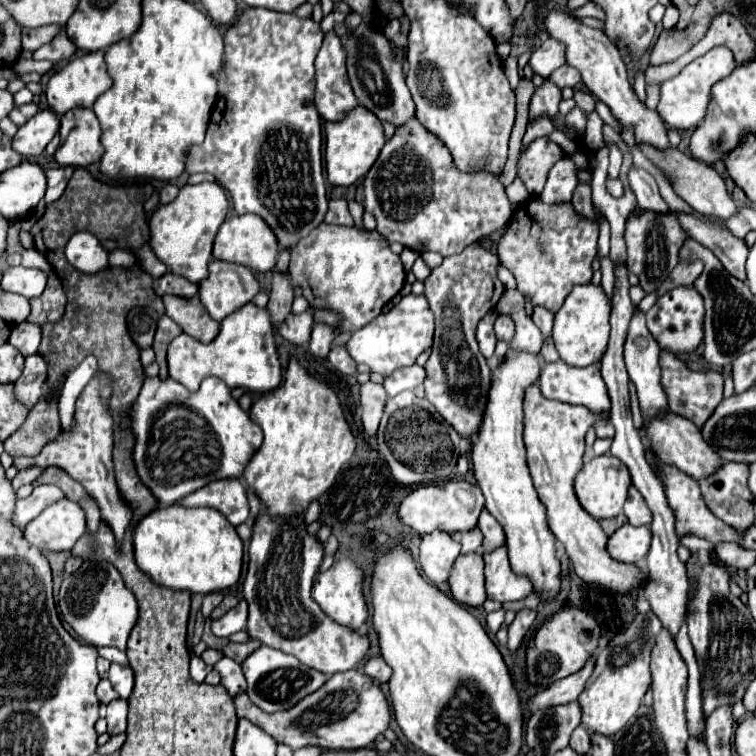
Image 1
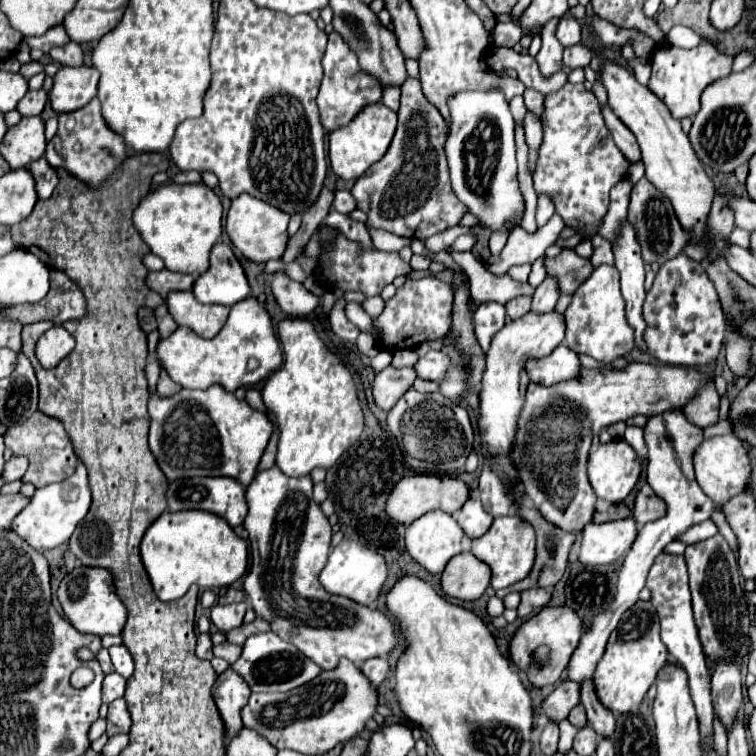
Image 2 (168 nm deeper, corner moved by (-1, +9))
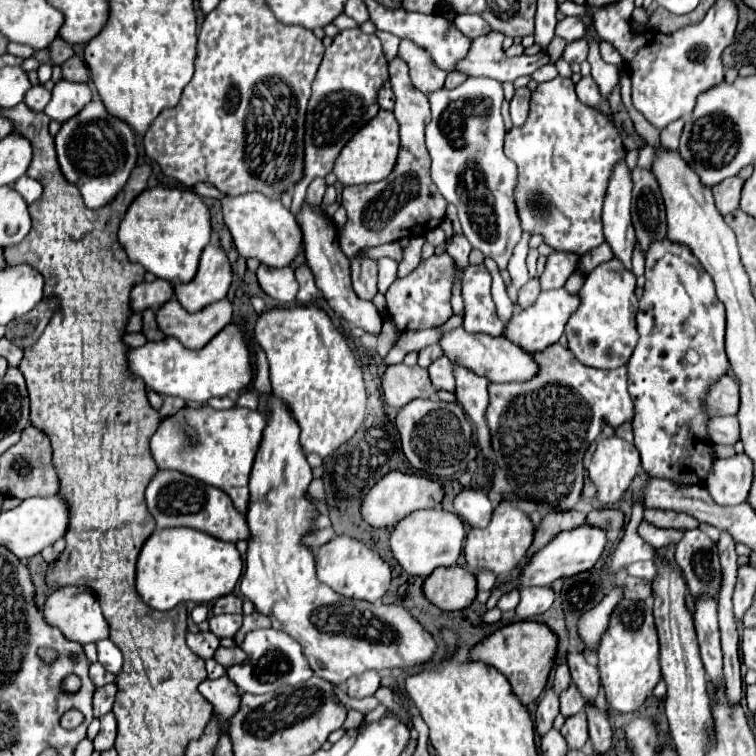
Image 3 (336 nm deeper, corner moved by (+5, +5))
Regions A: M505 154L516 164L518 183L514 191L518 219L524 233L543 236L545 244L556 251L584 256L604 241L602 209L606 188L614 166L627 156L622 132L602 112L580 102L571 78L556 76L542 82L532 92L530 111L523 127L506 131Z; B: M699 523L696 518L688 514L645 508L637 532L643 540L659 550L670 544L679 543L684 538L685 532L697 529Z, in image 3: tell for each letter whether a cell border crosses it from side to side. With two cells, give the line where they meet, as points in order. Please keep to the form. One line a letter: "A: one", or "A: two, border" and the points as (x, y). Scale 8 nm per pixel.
A: one
B: two, border (642, 521), (647, 521), (659, 527), (684, 528), (687, 531)

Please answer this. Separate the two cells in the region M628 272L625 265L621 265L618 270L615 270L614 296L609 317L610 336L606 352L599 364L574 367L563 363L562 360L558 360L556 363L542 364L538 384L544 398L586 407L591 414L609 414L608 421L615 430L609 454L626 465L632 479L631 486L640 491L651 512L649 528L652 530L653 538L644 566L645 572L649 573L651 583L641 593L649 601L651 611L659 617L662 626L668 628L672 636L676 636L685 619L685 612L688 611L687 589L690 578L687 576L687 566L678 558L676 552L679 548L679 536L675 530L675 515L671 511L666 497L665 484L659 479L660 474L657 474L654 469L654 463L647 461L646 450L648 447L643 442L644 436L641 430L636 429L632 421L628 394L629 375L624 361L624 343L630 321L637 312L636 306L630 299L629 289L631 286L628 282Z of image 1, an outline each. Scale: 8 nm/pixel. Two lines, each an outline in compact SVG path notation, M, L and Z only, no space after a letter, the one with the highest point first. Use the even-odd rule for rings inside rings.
M621 265L618 270L615 270L614 296L612 297L609 317L610 336L606 352L599 362L602 378L604 378L604 383L606 383L611 399L608 421L614 426L615 430L609 454L626 465L632 479L631 486L640 491L642 498L646 500L647 506L650 508L651 522L649 528L652 530L653 538L644 570L649 573L651 583L641 593L649 601L651 611L659 617L662 626L668 628L672 636L676 636L678 630L680 630L681 623L685 619L685 612L688 611L687 589L690 578L687 576L687 566L678 558L676 552L679 548L679 536L675 530L675 515L671 511L666 497L665 484L659 479L660 474L657 474L654 469L654 463L647 461L646 450L648 447L643 442L644 436L641 430L636 429L632 421L633 417L632 411L630 411L630 397L628 394L629 375L624 361L624 343L630 321L637 312L636 306L632 304L630 299L629 289L631 289L631 286L628 282L628 272L625 265Z
M558 360L556 363L542 364L538 384L544 398L586 407L591 414L610 414L611 399L599 364L574 367L563 363L562 360Z

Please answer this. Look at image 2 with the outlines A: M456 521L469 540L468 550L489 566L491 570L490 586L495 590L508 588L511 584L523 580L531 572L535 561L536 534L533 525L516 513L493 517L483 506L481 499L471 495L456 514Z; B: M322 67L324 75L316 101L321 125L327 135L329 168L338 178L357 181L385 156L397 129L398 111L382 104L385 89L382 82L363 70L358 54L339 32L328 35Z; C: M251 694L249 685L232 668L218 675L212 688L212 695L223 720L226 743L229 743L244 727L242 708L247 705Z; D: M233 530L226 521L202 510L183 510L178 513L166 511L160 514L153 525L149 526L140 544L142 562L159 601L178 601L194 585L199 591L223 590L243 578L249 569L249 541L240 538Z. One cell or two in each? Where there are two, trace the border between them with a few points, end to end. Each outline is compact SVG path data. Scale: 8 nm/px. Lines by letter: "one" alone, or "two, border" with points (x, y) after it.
A: two, border (494, 517), (486, 531), (469, 542)
B: two, border (380, 101), (367, 105), (348, 124), (336, 129), (327, 136)
C: one
D: one

